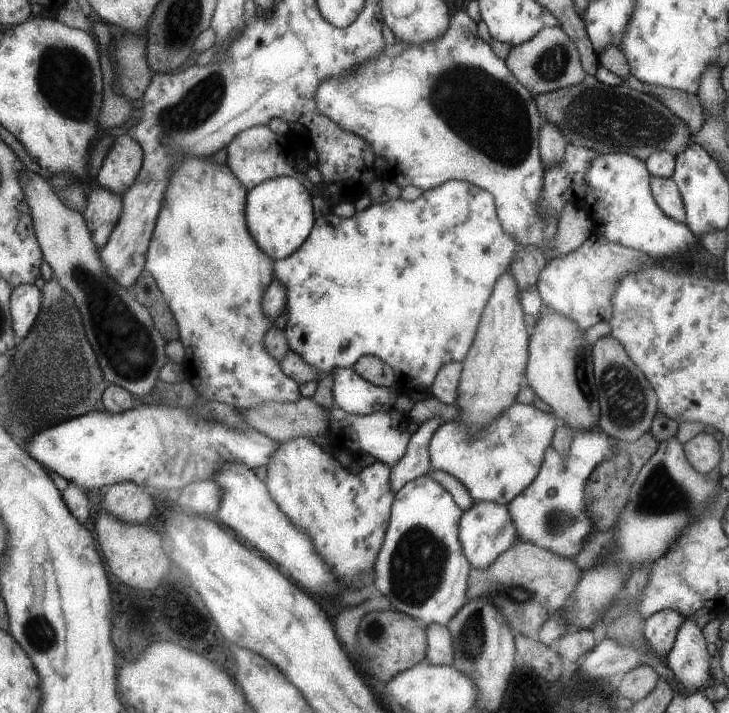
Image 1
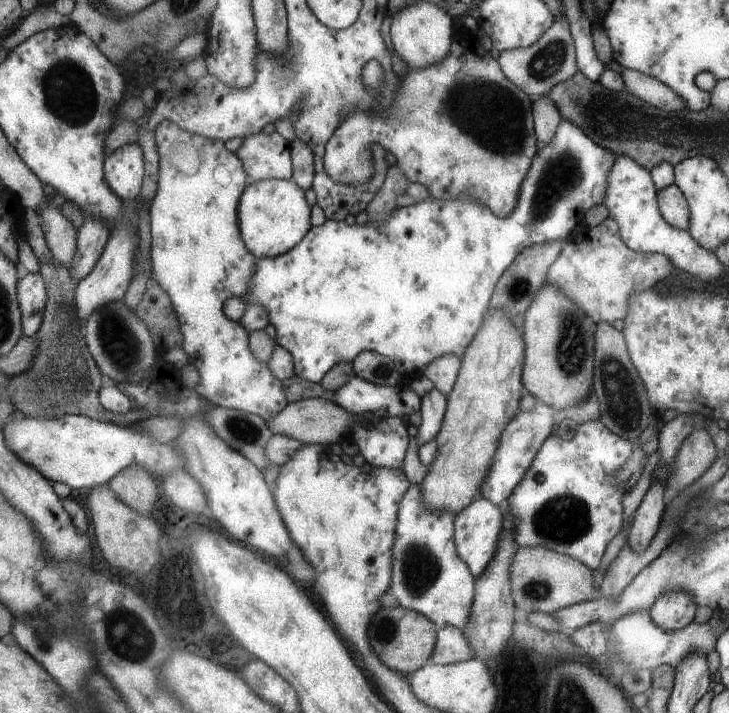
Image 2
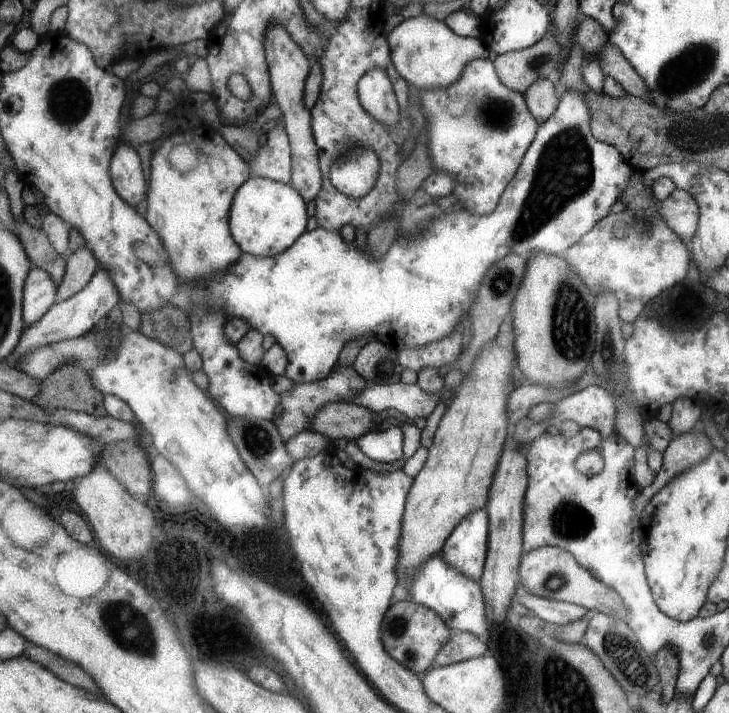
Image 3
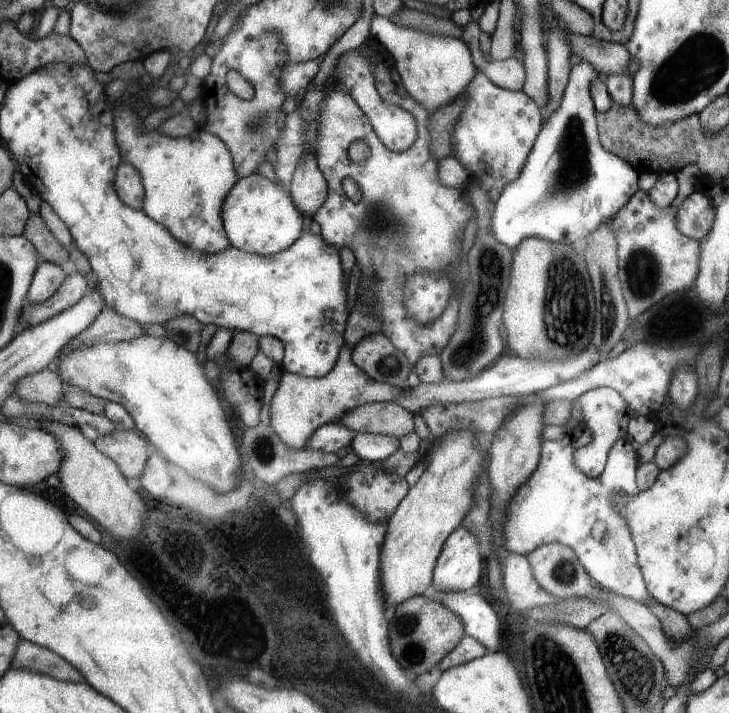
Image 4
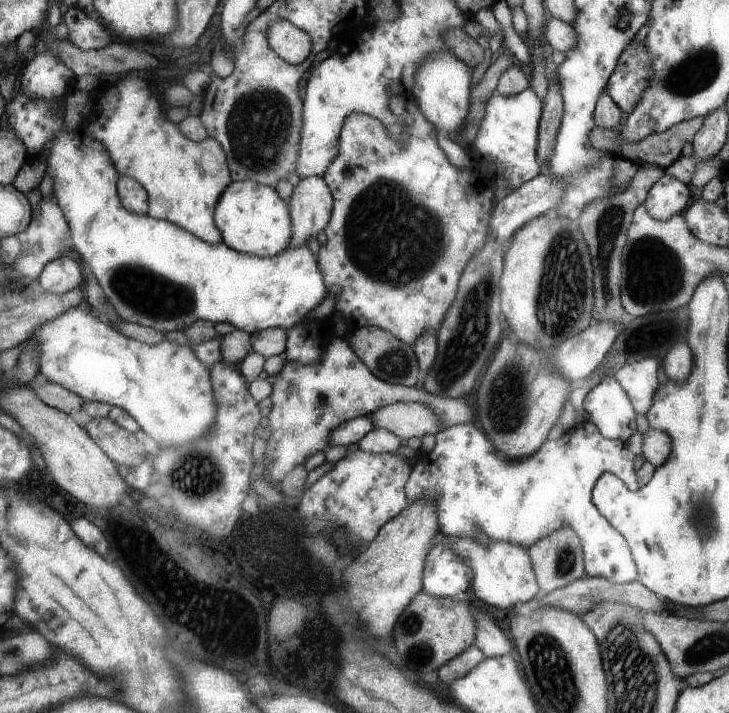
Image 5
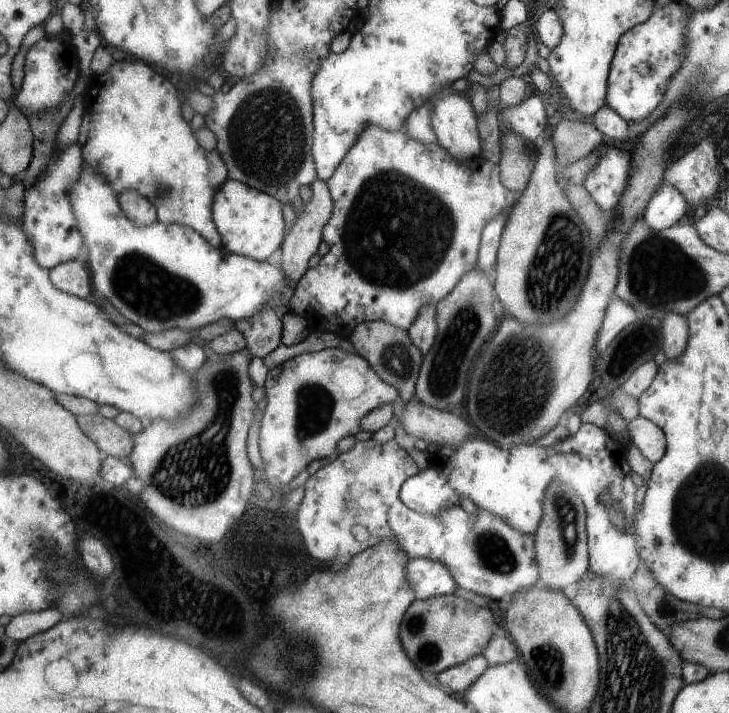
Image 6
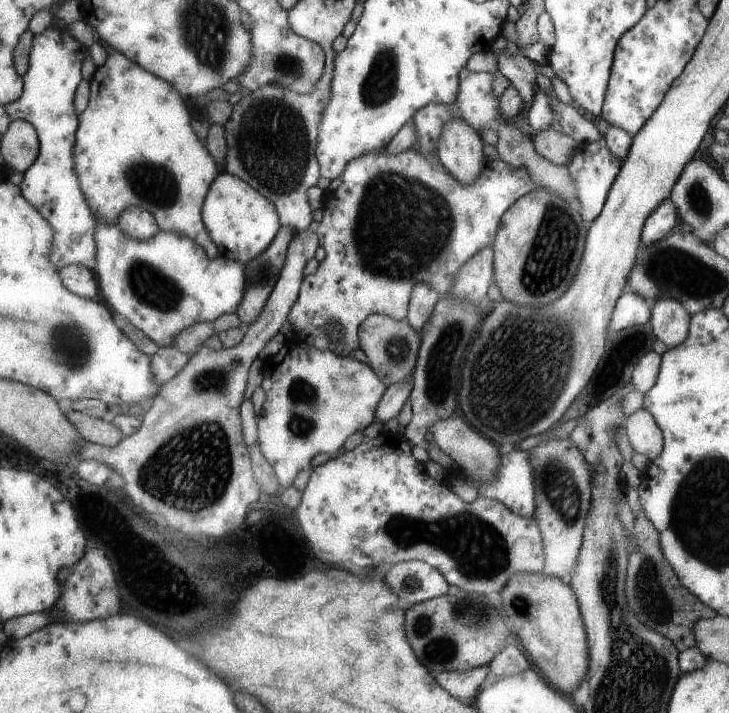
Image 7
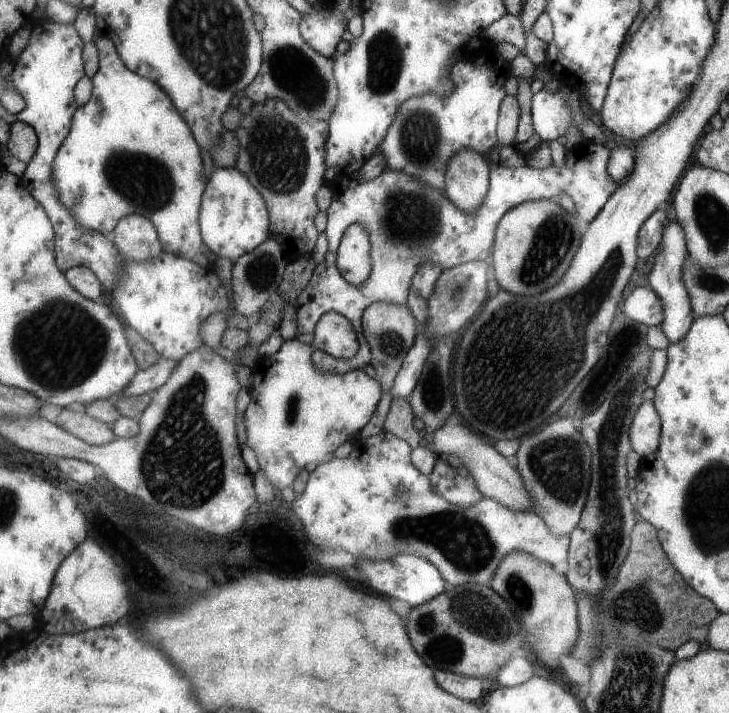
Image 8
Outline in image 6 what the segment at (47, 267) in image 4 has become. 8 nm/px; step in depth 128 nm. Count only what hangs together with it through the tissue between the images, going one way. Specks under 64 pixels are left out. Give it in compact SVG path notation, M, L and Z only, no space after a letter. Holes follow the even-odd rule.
M78 259L65 262L50 270L49 278L61 291L86 298L90 294L90 276L84 265Z

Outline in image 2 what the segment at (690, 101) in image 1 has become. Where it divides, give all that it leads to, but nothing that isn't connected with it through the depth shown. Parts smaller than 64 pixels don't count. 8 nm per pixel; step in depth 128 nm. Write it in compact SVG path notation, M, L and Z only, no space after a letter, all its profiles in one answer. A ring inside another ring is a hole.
M634 69L621 72L628 91L663 111L686 109L679 94L654 77Z

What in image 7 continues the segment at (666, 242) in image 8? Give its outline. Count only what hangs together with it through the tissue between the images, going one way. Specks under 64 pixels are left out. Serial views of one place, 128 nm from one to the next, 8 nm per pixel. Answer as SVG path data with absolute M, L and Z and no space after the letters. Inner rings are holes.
M662 296L651 305L653 312L650 322L654 328L654 335L668 350L676 348L688 337L691 315L678 300L672 300L670 296Z

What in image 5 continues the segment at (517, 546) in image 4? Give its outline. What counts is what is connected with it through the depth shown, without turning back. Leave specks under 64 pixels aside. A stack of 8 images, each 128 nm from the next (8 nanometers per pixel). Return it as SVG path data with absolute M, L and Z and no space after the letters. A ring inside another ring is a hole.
M585 421L584 423L566 430L562 438L558 440L547 440L544 442L544 445L540 450L536 450L536 454L522 460L506 460L506 458L500 456L500 452L496 452L493 442L488 439L488 437L481 431L481 428L478 428L476 424L461 424L454 425L450 428L445 428L443 431L438 432L436 436L436 446L434 446L432 452L423 452L418 457L416 464L412 466L411 470L411 479L407 483L406 495L409 500L414 500L418 496L434 496L434 502L436 502L436 514L438 514L438 519L440 520L439 526L440 531L444 535L450 536L463 536L464 538L476 538L478 532L483 532L490 540L500 540L500 542L512 542L512 544L518 544L518 546L524 546L530 550L530 548L536 545L536 542L550 536L552 532L560 530L562 526L568 526L576 532L576 536L580 538L580 544L582 544L583 550L583 559L584 566L587 570L587 575L589 576L602 576L606 580L610 580L612 583L620 584L628 582L634 582L638 580L639 568L638 564L635 562L634 552L631 551L631 546L627 542L627 539L624 538L622 534L616 528L604 518L602 512L599 511L599 508L595 506L595 503L592 501L592 494L594 493L595 483L599 481L605 473L610 473L614 475L619 482L623 483L627 489L630 488L631 491L638 491L639 482L636 482L636 472L634 472L634 454L630 452L628 448L628 442L617 440L617 439L608 439L604 438L603 434L600 434L600 430L596 427L595 423L590 421Z

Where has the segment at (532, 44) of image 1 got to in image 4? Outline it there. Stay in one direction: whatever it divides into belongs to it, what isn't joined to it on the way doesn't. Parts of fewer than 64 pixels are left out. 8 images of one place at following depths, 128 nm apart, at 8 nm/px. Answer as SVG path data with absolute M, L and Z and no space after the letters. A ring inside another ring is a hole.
M515 57L484 62L482 72L492 83L508 91L522 91L525 86L525 67Z

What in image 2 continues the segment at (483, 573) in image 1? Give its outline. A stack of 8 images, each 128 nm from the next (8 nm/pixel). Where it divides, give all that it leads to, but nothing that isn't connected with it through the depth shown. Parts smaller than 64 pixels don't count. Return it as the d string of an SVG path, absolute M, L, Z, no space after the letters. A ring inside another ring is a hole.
M518 547L511 566L513 595L520 610L530 613L537 610L549 615L570 605L591 601L602 596L594 586L594 576L579 559L544 547Z

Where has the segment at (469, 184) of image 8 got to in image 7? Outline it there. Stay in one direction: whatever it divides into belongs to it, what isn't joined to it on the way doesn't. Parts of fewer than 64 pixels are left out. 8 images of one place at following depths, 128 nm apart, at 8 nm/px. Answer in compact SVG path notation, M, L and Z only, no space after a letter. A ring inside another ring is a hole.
M462 118L446 120L437 147L444 168L462 184L474 184L484 167L482 140Z

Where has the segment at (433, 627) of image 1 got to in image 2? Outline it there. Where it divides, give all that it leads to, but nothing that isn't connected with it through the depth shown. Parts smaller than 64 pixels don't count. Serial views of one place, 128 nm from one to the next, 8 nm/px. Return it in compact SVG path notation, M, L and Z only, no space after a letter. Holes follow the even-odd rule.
M444 627L437 630L437 642L427 664L447 665L471 659L475 656L473 646L470 646L462 629Z

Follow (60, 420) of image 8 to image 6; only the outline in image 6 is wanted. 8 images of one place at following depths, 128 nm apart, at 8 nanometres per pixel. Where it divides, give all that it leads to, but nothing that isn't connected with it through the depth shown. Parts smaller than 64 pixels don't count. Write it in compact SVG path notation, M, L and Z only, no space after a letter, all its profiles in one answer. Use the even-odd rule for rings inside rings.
M79 415L79 425L84 434L92 439L99 450L126 460L133 447L133 434L120 428L115 421L98 415Z

